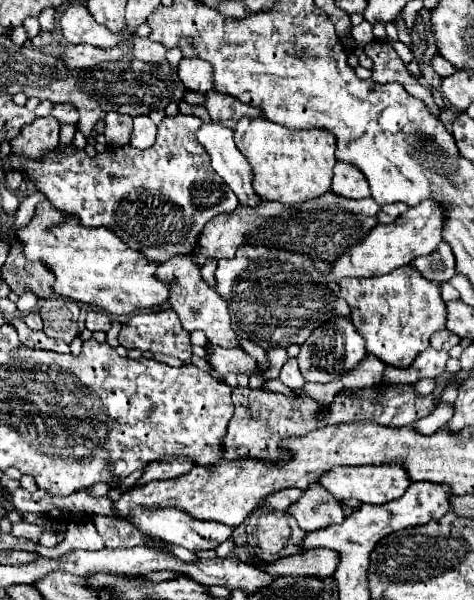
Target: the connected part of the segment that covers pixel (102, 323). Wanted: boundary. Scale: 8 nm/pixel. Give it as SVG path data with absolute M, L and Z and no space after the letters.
M89 310L89 314L87 314L87 324L85 324L85 326L87 326L91 332L95 332L95 330L107 332L107 330L111 328L111 320L109 320L109 316L103 314L103 312Z

